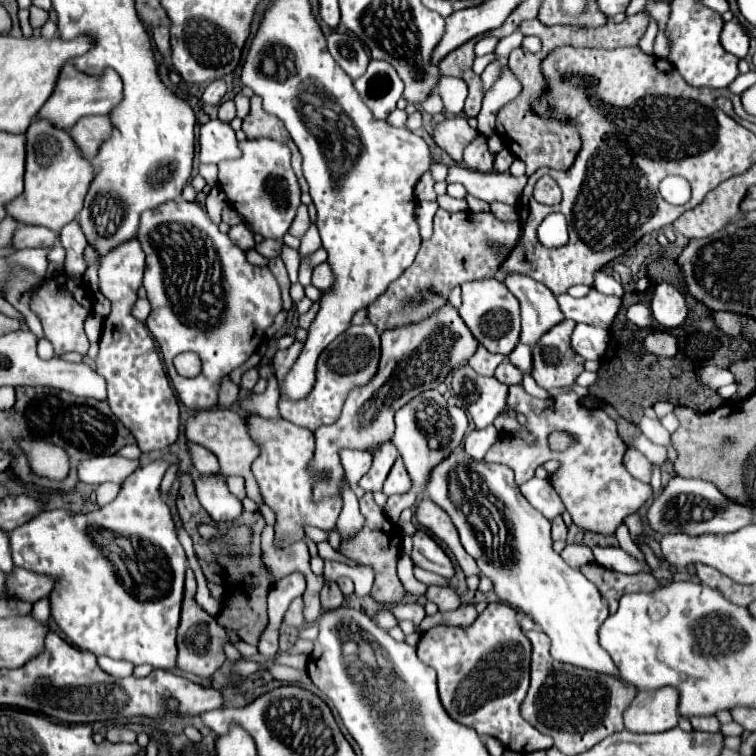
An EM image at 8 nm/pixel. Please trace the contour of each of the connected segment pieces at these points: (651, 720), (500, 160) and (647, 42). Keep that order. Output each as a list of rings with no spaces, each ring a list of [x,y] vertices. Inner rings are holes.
[[[661,687],[655,691],[641,691],[625,711],[625,729],[633,733],[661,733],[679,723],[679,691],[675,687]]]
[[[505,147],[503,151],[499,151],[497,155],[495,155],[495,171],[499,171],[499,173],[507,173],[507,169],[509,169],[509,165],[513,163],[513,153]]]
[[[651,19],[651,21],[649,21],[649,27],[647,27],[647,31],[645,31],[645,35],[643,35],[643,37],[641,37],[641,41],[639,41],[639,47],[641,47],[641,51],[643,51],[643,53],[653,55],[655,37],[657,37],[657,21],[655,21],[655,19]]]

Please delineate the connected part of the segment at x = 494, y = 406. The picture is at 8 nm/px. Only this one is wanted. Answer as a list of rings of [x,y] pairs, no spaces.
[[[469,365],[453,369],[453,393],[471,413],[477,429],[487,429],[507,409],[509,387],[493,377],[477,375]]]

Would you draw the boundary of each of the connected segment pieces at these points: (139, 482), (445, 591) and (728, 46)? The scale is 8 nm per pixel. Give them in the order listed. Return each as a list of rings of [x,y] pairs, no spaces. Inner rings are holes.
[[[157,459],[135,469],[125,481],[119,495],[103,509],[93,513],[71,513],[65,509],[43,511],[29,523],[9,533],[13,563],[35,573],[57,577],[51,599],[51,617],[71,643],[95,655],[125,659],[133,665],[151,665],[155,669],[175,669],[177,627],[183,599],[183,581],[187,557],[177,539],[169,507],[161,499],[159,485],[169,461]]]
[[[429,587],[427,589],[427,597],[429,601],[437,603],[439,611],[455,611],[461,603],[459,603],[459,595],[451,589],[451,587]]]
[[[737,21],[725,23],[723,33],[721,33],[721,45],[725,47],[725,51],[733,53],[739,59],[747,57],[747,53],[749,53],[749,37]]]

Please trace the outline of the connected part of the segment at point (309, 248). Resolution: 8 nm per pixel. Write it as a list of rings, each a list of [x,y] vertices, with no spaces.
[[[312,223],[303,238],[301,239],[301,245],[299,248],[300,256],[306,256],[313,253],[321,247],[321,238],[316,226],[316,223]]]

